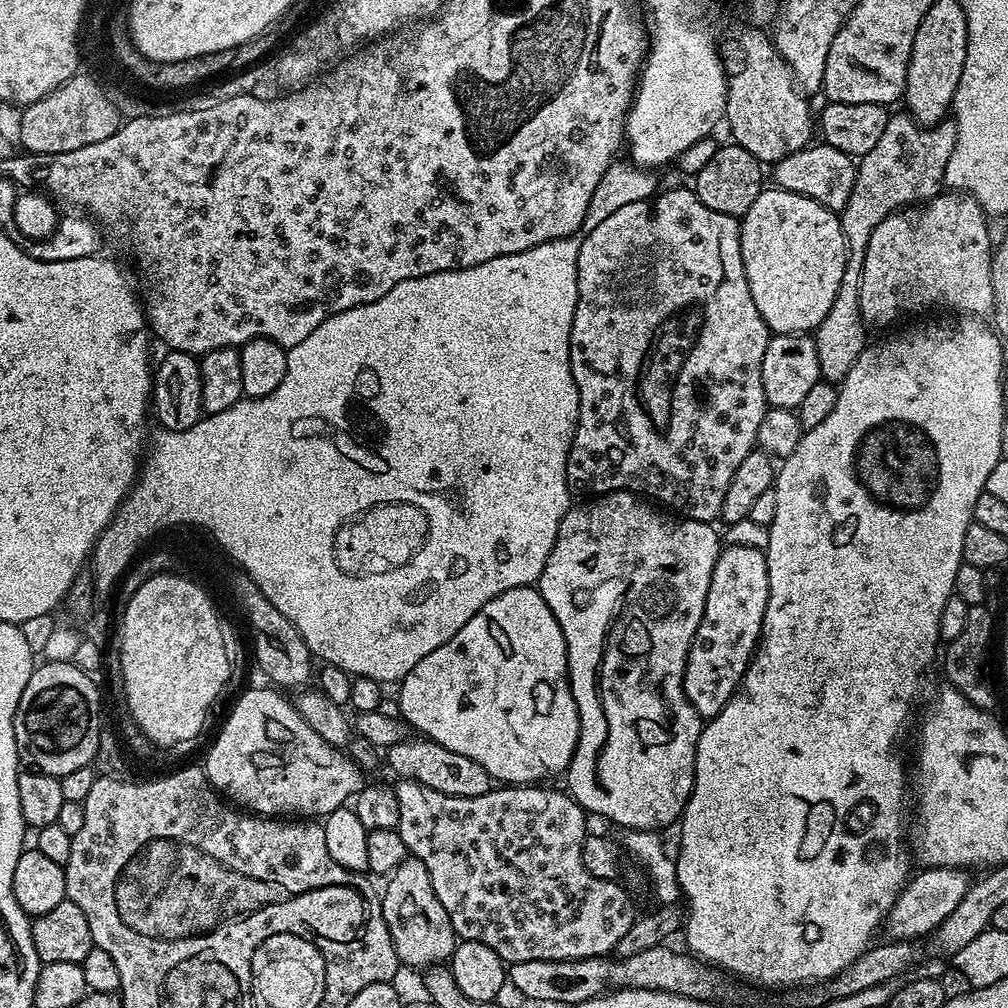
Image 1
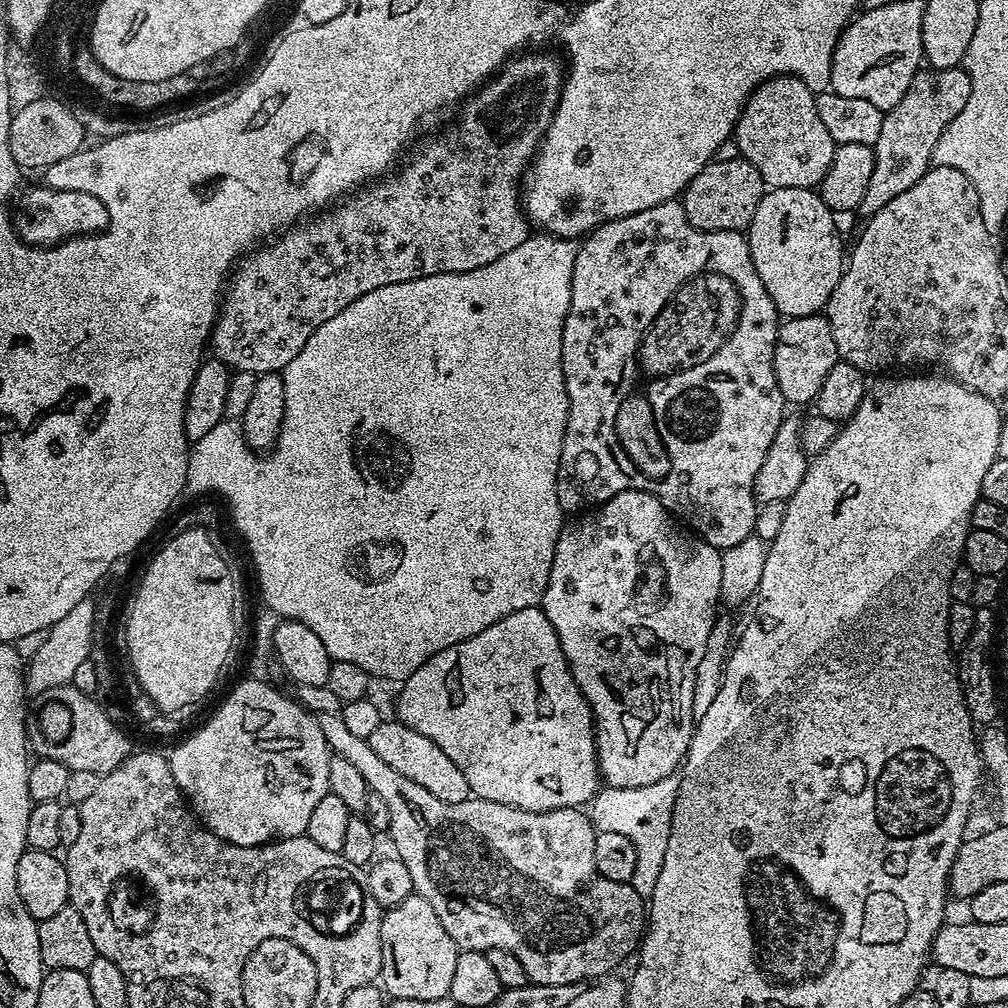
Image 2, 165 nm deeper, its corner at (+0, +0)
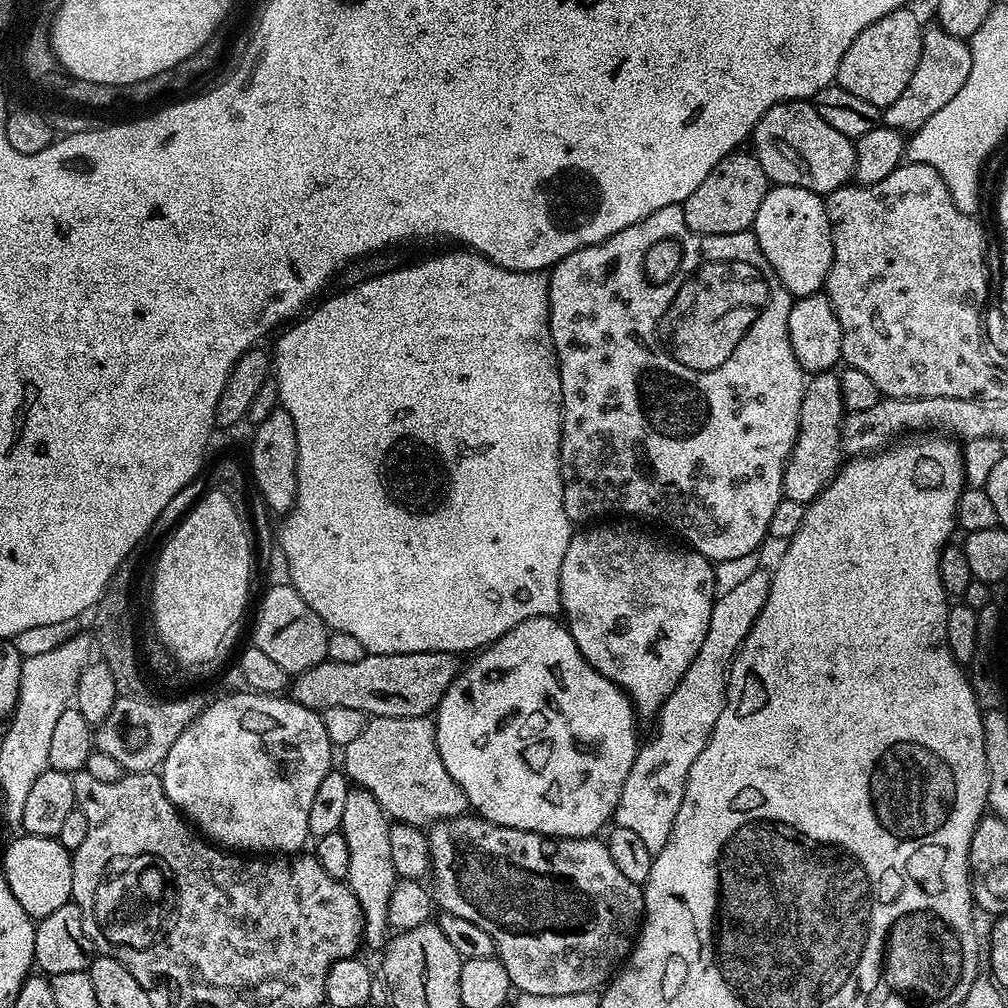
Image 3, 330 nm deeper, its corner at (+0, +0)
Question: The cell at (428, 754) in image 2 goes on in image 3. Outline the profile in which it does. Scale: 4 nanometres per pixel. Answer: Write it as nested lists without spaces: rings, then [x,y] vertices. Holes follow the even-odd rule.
[[[374,716],[362,732],[342,748],[342,771],[357,789],[364,789],[377,800],[385,815],[402,824],[423,829],[439,820],[463,816],[469,811],[462,786],[450,778],[438,754],[436,726],[428,716],[386,718]]]

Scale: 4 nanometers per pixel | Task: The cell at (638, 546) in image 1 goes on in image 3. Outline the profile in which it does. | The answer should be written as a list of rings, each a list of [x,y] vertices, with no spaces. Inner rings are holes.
[[[596,522],[591,526],[584,526],[573,535],[570,546],[566,546],[566,558],[562,558],[562,574],[560,575],[560,606],[562,609],[562,620],[566,625],[582,658],[602,674],[614,682],[619,688],[624,689],[632,702],[632,707],[636,709],[641,717],[655,717],[666,698],[674,690],[686,674],[686,666],[694,662],[694,654],[698,654],[698,649],[702,646],[702,638],[706,638],[706,630],[710,622],[710,614],[716,593],[715,570],[713,561],[707,560],[702,554],[680,548],[667,548],[664,544],[659,544],[652,536],[647,536],[644,532],[639,532],[636,528],[631,528],[628,524],[608,524],[612,522]]]

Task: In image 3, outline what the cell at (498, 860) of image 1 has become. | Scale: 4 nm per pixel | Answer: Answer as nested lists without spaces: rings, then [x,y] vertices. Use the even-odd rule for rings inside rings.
[[[475,814],[439,820],[427,829],[426,835],[432,859],[430,876],[431,879],[436,879],[435,903],[443,911],[454,914],[458,918],[467,918],[469,922],[474,922],[474,926],[478,926],[482,930],[486,930],[486,934],[490,934],[490,938],[496,943],[496,956],[502,962],[502,966],[506,966],[506,974],[517,993],[526,996],[565,996],[566,994],[590,992],[607,985],[617,969],[627,960],[642,923],[644,893],[637,884],[630,882],[630,878],[624,877],[618,871],[618,866],[614,866],[614,862],[610,858],[610,850],[603,839],[587,836],[574,840],[557,840],[550,836],[539,836],[526,830],[498,826]]]

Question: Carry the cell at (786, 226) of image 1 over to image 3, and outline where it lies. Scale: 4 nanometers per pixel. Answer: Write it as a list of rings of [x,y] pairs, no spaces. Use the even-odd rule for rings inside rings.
[[[785,184],[769,187],[766,198],[762,198],[762,206],[758,206],[754,235],[762,254],[793,297],[817,295],[827,285],[832,265],[832,223],[828,221],[823,199],[817,193]]]

